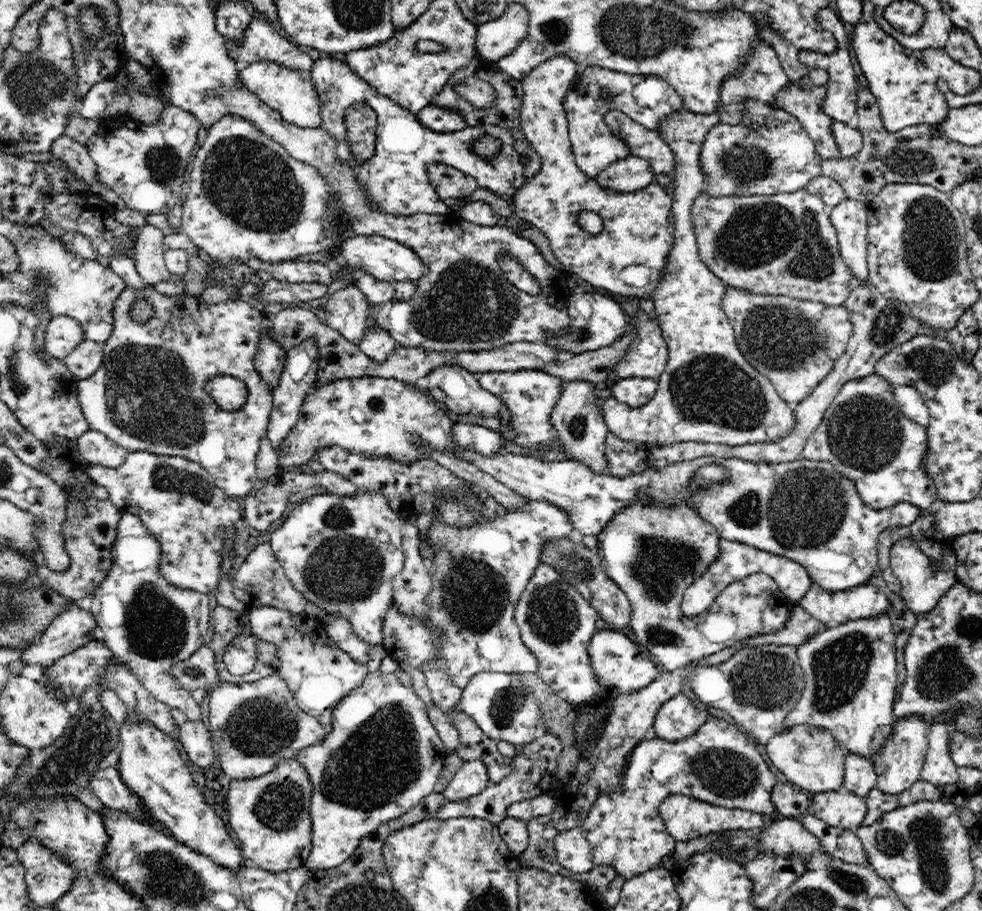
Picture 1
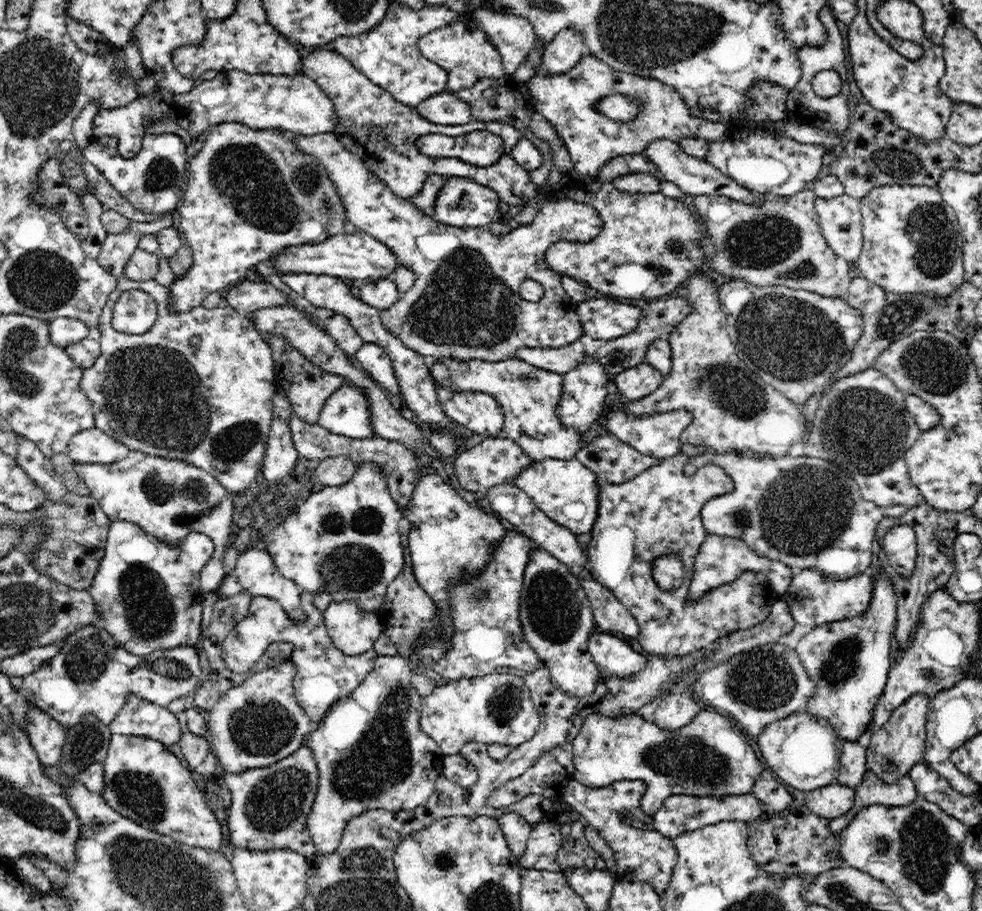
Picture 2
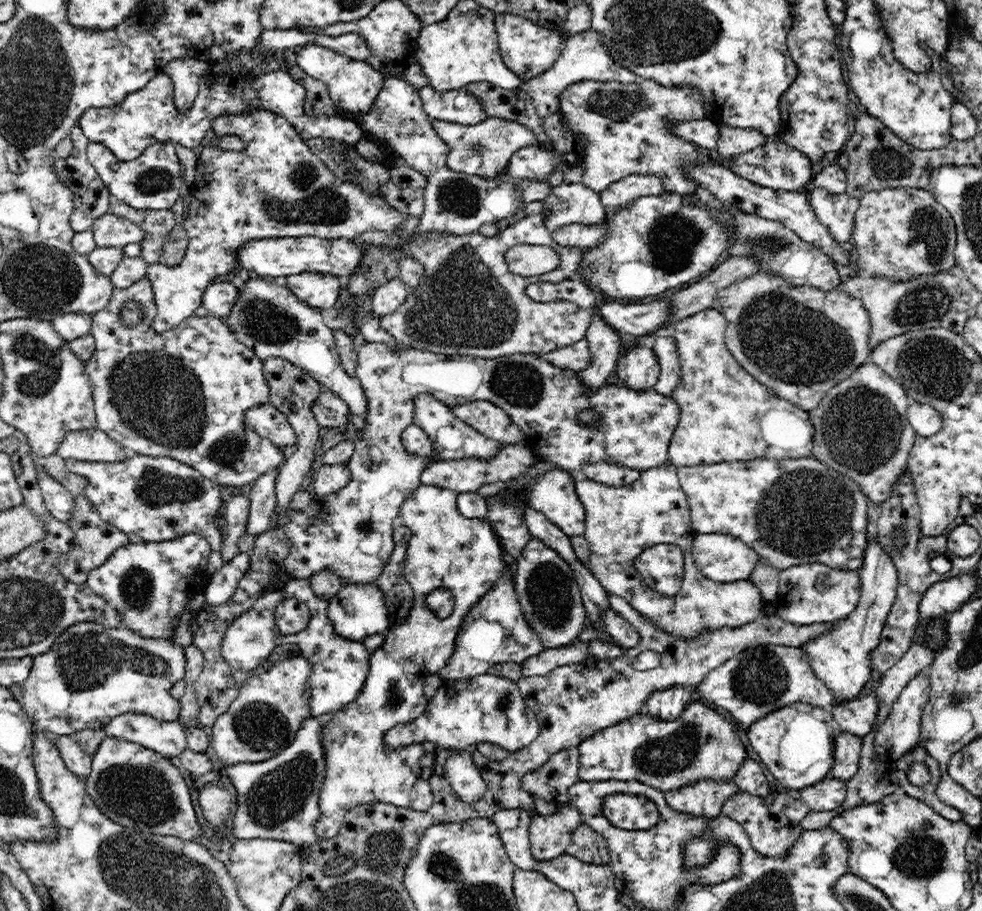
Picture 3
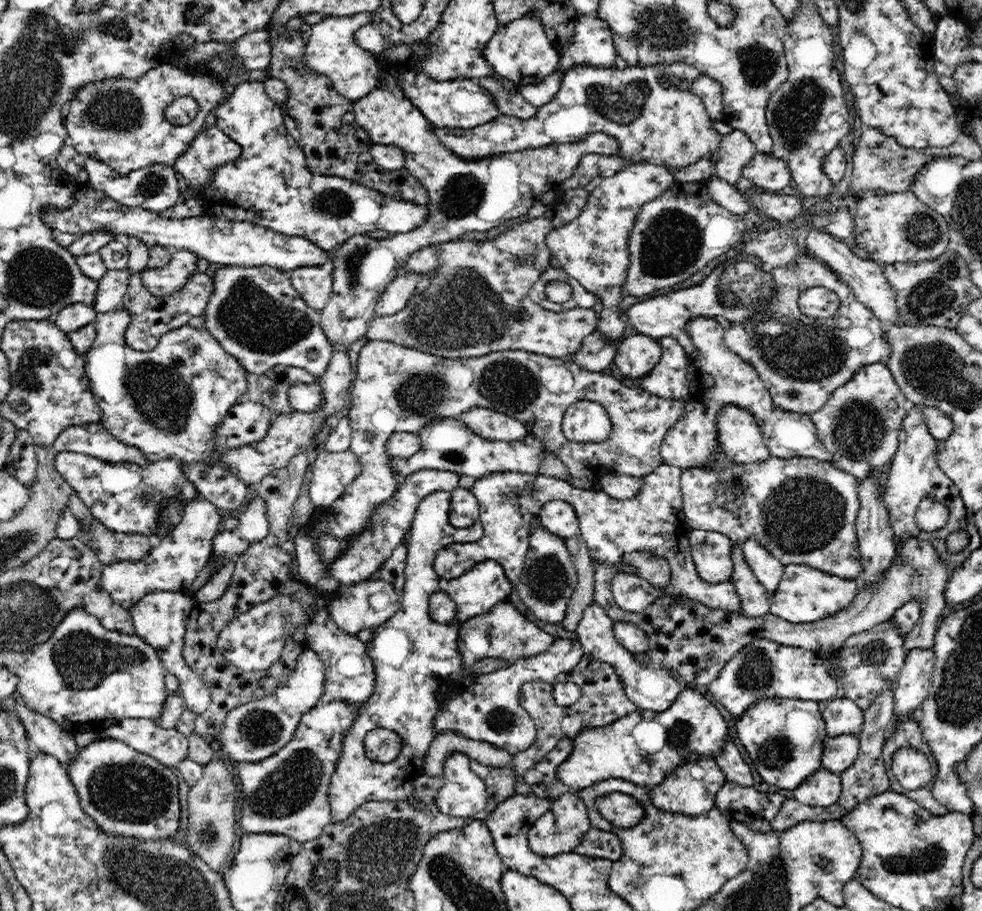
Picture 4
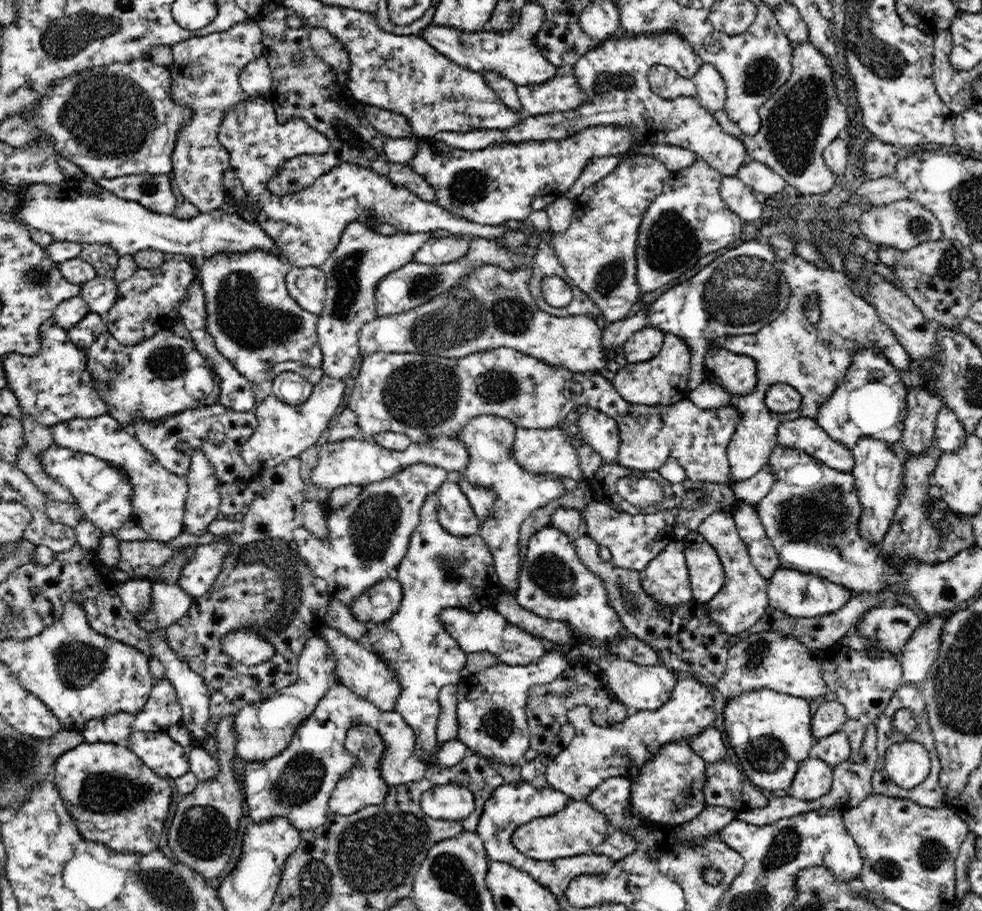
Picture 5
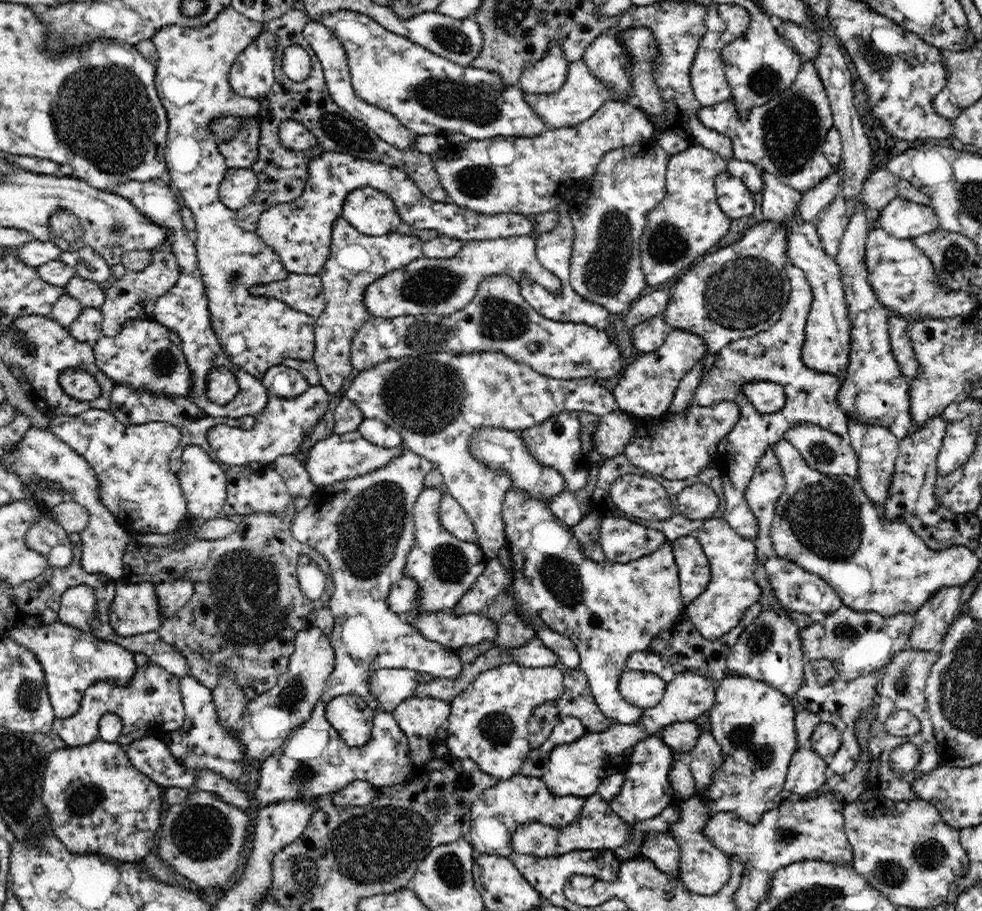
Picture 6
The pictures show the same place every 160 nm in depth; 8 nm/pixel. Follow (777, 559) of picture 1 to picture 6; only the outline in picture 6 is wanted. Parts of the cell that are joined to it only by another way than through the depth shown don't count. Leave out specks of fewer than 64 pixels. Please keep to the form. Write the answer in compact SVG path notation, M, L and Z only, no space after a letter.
M694 534L683 536L673 544L675 563L679 569L679 587L687 605L707 590L711 582L711 565Z

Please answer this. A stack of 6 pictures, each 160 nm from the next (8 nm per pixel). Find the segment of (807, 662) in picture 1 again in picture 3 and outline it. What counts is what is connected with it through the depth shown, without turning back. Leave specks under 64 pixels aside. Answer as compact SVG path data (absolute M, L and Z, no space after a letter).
M877 539L867 540L863 566L858 569L858 573L861 578L861 593L855 610L832 629L801 646L813 674L828 687L835 706L854 702L864 684L870 680L870 673L874 671L872 652L879 646L880 636L899 586L896 565L892 563L890 556L884 553Z

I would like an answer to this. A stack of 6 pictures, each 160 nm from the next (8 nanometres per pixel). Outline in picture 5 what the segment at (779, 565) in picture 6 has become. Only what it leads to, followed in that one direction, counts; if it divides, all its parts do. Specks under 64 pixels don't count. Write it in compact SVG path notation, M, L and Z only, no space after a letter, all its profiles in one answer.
M779 566L769 578L768 600L769 606L784 612L792 618L814 619L822 615L840 610L853 596L842 584L834 584L830 580L812 573L800 572L799 569L790 569Z

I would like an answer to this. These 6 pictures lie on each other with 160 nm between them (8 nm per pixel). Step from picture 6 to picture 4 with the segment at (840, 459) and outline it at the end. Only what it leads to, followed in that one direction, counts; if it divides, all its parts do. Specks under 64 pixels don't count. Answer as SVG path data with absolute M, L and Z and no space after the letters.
M694 317L685 325L685 334L688 334L689 342L692 342L698 356L690 360L689 364L686 382L689 392L682 400L685 412L678 418L677 424L667 431L661 443L660 456L664 464L681 469L696 468L712 462L716 454L722 454L719 416L725 408L736 408L753 416L770 456L783 459L810 457L832 463L831 456L818 438L811 416L783 410L774 405L772 396L757 371L724 344L725 327L718 319Z

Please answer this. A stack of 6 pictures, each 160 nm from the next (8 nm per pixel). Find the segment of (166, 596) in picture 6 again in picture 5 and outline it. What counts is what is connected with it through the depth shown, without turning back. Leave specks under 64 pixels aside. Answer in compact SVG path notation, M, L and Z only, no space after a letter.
M225 535L222 536L222 540L199 546L194 558L184 566L182 580L177 585L192 597L206 594L221 571L223 558L230 547L231 544Z

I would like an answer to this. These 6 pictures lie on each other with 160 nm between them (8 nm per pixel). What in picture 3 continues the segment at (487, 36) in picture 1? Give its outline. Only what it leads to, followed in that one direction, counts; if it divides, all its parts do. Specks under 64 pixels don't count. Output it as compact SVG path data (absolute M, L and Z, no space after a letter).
M501 13L495 16L497 41L501 50L502 60L513 73L521 78L531 79L546 72L562 52L560 32L538 25L526 17Z

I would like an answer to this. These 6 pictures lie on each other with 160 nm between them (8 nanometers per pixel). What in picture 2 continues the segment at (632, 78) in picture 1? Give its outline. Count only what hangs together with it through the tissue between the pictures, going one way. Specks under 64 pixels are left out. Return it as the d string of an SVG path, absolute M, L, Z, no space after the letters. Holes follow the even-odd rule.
M584 54L583 58L567 74L544 76L544 78L536 74L524 83L532 96L531 105L536 105L536 109L543 113L547 120L554 123L561 141L567 145L574 170L586 177L598 176L598 172L612 159L642 154L642 152L645 152L647 144L652 140L667 138L672 142L677 142L678 139L685 135L699 135L709 143L717 140L720 136L724 136L729 128L729 125L715 123L692 115L692 111L686 106L684 99L675 88L659 80L617 71L604 61L593 58L590 54ZM612 95L624 95L632 98L632 100L640 101L642 103L642 111L638 112L638 116L632 117L629 121L608 117L606 113L602 113L596 106L598 106L600 100Z

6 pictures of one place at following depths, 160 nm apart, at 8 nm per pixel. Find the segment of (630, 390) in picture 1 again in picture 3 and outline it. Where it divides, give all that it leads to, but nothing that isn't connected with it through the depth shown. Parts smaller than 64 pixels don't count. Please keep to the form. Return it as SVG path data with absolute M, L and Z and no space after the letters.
M652 344L636 345L619 358L616 372L626 388L633 391L647 391L656 387L660 376L660 366L653 352Z

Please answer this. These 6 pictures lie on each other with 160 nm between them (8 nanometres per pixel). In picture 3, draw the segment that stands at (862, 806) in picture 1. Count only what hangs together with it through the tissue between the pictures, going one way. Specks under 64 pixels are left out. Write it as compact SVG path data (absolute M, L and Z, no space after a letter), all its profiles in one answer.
M828 776L823 781L799 791L801 801L810 811L826 812L836 810L844 802L847 786L844 781Z

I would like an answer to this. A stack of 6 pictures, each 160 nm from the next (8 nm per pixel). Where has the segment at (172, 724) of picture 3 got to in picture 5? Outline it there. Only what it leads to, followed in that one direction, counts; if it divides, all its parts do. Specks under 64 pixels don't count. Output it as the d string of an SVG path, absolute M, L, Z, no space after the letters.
M165 731L133 732L126 746L160 776L178 778L189 771L189 756Z

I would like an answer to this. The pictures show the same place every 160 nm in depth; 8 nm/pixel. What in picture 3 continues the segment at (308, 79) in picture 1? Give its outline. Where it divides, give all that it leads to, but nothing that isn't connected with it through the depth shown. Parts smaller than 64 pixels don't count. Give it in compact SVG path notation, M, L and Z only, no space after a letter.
M284 70L249 78L241 74L208 74L199 82L199 90L191 105L180 111L173 96L170 75L162 72L152 77L139 91L128 94L119 106L90 107L80 115L77 124L90 142L102 143L120 160L134 160L141 156L149 145L157 141L181 144L194 149L206 136L207 129L220 115L242 115L256 110L272 111L284 117L304 139L334 139L354 145L363 138L361 127L353 120L342 116L306 111L306 88Z

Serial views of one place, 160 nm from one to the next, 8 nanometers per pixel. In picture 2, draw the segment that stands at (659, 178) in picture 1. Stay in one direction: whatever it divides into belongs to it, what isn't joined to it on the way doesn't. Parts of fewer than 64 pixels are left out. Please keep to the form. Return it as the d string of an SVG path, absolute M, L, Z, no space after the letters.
M667 138L650 141L645 148L645 155L649 157L649 162L656 166L658 172L666 181L676 184L685 194L690 194L694 197L696 195L727 196L731 199L751 203L768 195L757 194L755 191L749 191L747 188L741 187L734 179L730 179L729 176L726 176L722 171L718 171L716 167L708 163L705 158L696 159L685 155L681 151L681 146L678 142L672 142Z

